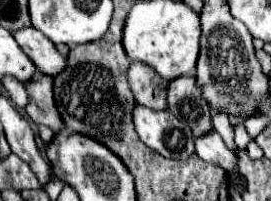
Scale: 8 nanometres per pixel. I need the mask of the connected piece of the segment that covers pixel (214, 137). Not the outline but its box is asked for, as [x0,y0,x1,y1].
[196,128,236,174]

